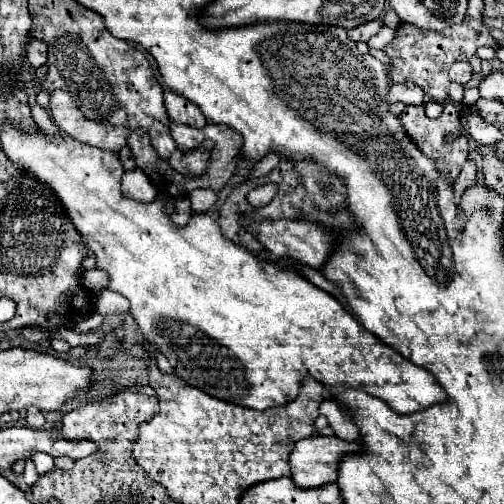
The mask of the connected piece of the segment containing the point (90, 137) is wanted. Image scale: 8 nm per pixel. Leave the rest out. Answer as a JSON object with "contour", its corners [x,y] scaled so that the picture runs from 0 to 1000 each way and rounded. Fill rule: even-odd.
{"contour":[[[127,179],[103,183],[99,230],[107,234],[107,242],[115,246],[115,254],[127,266],[135,266],[167,286],[179,286],[179,290],[190,290],[202,298],[218,298],[218,302],[238,302],[238,294],[250,290],[250,274],[258,266],[258,258],[246,250],[218,254],[218,250],[202,250],[187,238],[167,234],[159,214],[139,194],[139,187]]]}

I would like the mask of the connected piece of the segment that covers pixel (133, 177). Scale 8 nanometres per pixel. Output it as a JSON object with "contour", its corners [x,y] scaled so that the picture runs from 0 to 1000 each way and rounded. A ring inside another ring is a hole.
{"contour":[[[258,337],[242,349],[242,385],[274,401],[302,401],[310,393],[310,373],[298,365],[282,337]]]}

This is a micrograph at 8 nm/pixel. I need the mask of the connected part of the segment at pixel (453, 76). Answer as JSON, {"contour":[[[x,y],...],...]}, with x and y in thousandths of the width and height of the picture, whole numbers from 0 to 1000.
{"contour":[[[901,123],[901,131],[893,135],[893,159],[921,171],[933,155],[937,155],[937,131],[929,123]]]}

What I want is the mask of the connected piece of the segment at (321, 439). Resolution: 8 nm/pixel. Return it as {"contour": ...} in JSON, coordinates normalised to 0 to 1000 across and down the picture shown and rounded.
{"contour":[[[619,865],[595,873],[575,901],[579,952],[595,968],[631,968],[667,956],[675,913],[714,893],[714,877],[687,877],[667,865]]]}

